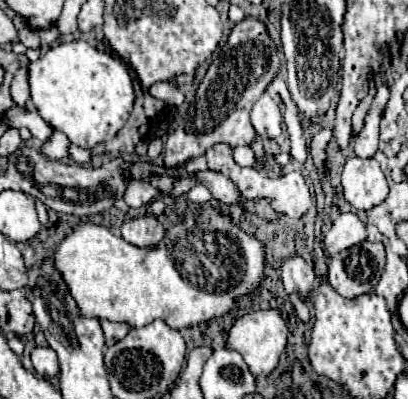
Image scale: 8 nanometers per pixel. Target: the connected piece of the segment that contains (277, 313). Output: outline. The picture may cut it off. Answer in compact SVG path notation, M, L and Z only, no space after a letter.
M267 308L267 310L257 310L257 312L249 312L249 314L241 316L229 332L227 346L237 350L245 358L251 372L257 378L261 378L261 376L267 376L277 366L279 354L285 350L287 336L289 336L289 328L287 328L285 318L281 316L281 310Z

